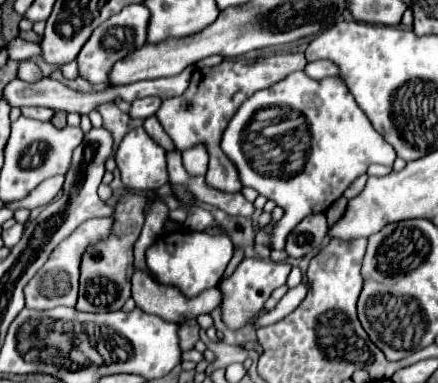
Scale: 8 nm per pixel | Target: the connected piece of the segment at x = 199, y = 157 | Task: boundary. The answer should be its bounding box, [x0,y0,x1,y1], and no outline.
[182,145,208,177]

